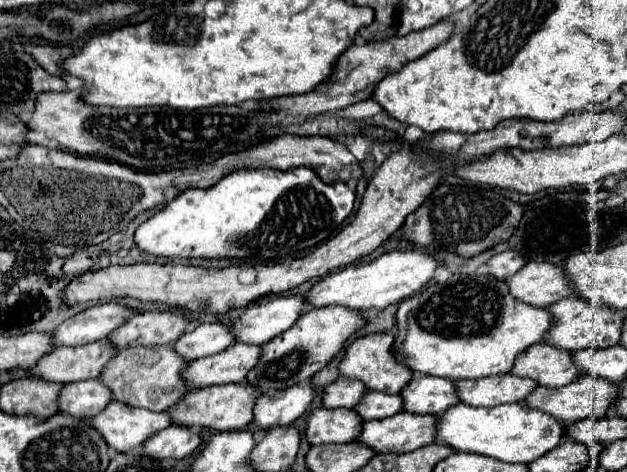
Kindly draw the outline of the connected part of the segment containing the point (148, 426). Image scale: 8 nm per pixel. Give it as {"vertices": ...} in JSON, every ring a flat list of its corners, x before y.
{"vertices":[[112,401,108,409,98,413,92,421,102,437,106,437,106,443,120,453,134,451,154,433,172,425,172,417,166,413,150,413,148,409,120,401]]}

